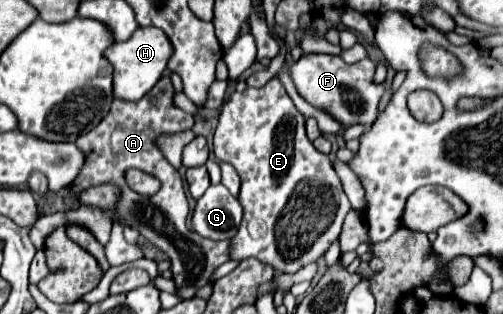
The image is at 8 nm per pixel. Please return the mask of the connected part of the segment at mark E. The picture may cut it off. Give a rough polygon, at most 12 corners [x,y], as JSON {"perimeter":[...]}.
{"perimeter":[[279,78],[231,94],[231,260],[295,274],[351,204]]}

